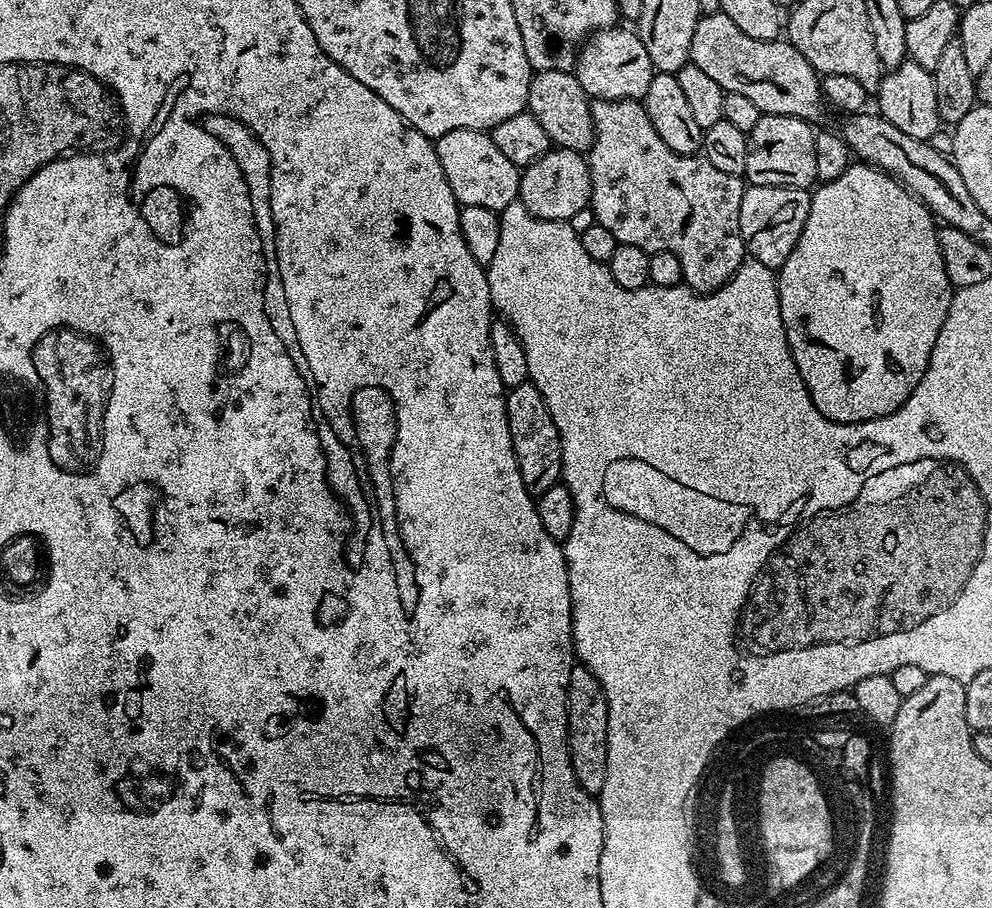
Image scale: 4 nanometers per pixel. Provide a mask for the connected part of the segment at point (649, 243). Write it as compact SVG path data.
M592 100L592 121L594 122L596 137L586 153L586 159L590 170L590 182L592 183L592 203L590 207L596 215L596 222L606 226L606 230L610 230L610 234L614 234L617 244L638 246L649 254L654 252L678 254L678 262L682 262L684 284L691 288L693 292L703 294L722 287L739 270L740 265L746 259L742 234L738 226L738 210L742 210L742 194L746 187L745 181L734 174L722 174L722 170L710 166L710 162L702 154L680 156L674 150L670 150L670 146L666 146L666 142L662 142L662 138L658 138L658 130L654 130L644 105L639 100Z

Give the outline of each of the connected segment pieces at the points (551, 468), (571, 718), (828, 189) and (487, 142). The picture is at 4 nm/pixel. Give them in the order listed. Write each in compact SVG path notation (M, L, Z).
M531 382L507 389L504 405L522 482L533 498L538 497L562 480L562 442L558 426L554 426L554 418L550 418L550 410L546 410L542 394L538 394Z
M573 663L568 683L568 753L570 766L574 766L574 778L578 778L578 786L590 795L599 797L602 785L606 783L606 758L608 757L608 699L594 674L583 664Z
M853 162L837 180L820 184L811 193L811 197L812 205L810 214L806 218L806 226L794 250L790 250L790 258L786 258L786 262L778 270L782 322L786 326L786 338L792 357L802 374L802 382L806 382L806 390L814 406L818 406L818 410L827 420L839 424L861 424L867 420L882 418L901 408L914 390L914 386L922 382L922 374L926 374L926 366L934 350L934 342L938 342L938 330L942 330L942 322L946 322L948 317L954 289L948 280L946 266L942 262L936 217L917 196L912 195L881 168L863 162Z
M450 130L450 134L435 137L438 162L442 162L442 174L454 190L456 203L461 206L486 206L497 214L506 206L517 203L520 194L521 169L502 155L502 150L494 146L487 131Z

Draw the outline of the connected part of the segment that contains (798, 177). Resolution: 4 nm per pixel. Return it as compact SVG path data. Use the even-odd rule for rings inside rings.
M761 115L758 126L747 133L746 170L744 176L749 185L786 186L811 189L817 183L814 170L813 125L802 118Z

